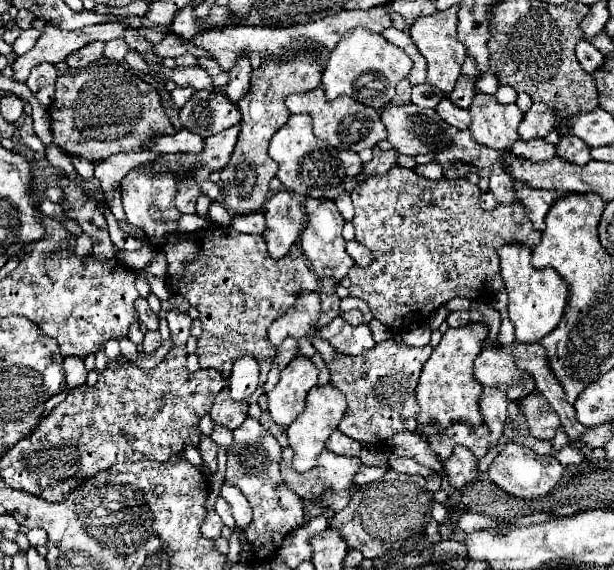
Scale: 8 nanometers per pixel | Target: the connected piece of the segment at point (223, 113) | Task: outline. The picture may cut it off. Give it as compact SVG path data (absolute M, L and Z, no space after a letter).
M220 88L200 90L180 108L182 126L202 138L236 126L240 118L236 104L232 104Z

